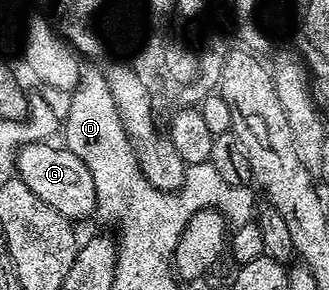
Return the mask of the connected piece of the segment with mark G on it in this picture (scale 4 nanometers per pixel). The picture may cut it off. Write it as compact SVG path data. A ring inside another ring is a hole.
M34 142L18 151L17 176L35 195L40 195L48 207L60 211L72 223L79 223L85 217L94 217L98 208L96 183L92 183L92 171L84 167L82 160L71 149L59 147L54 143Z

